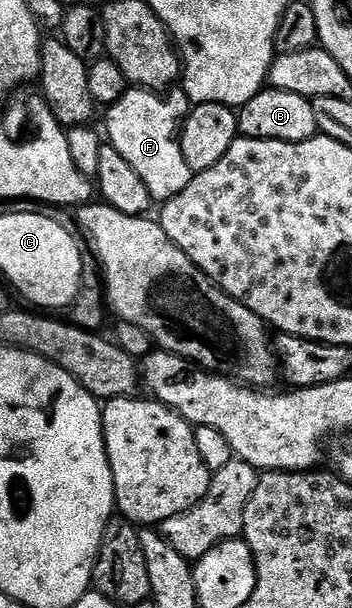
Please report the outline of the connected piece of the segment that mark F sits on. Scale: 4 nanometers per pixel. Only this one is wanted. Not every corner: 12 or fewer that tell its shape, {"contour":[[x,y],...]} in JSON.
{"contour":[[131,87],[106,110],[106,140],[152,202],[193,174],[179,131],[193,103],[181,87]]}

